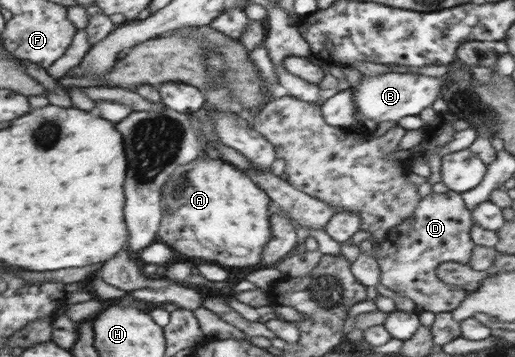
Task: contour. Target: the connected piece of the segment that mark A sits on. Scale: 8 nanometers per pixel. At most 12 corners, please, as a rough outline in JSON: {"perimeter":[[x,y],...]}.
{"perimeter":[[206,156],[162,188],[158,241],[260,267],[268,192]]}

